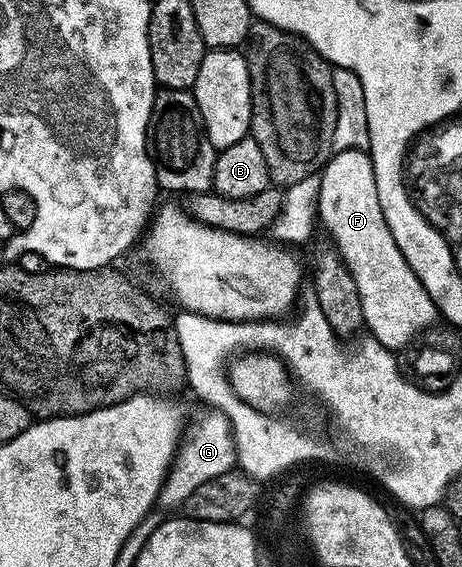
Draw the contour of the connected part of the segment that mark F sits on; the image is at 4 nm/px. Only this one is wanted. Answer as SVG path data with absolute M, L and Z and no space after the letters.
M365 150L339 151L331 154L330 160L326 162L320 174L322 184L318 197L317 218L321 226L326 226L327 233L334 238L333 246L355 278L363 305L365 330L385 347L405 349L411 346L423 331L431 330L437 324L434 322L439 322L438 306L432 301L432 297L428 297L428 289L420 285L420 277L412 273L408 261L404 261L392 237L392 229L388 229L388 221L384 221L384 213L380 209L380 197L376 193L374 162Z

